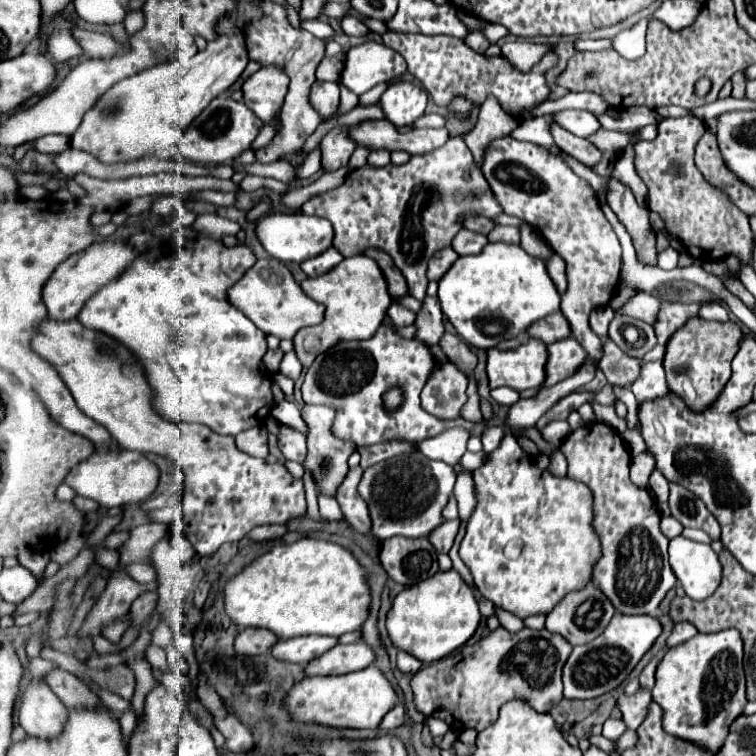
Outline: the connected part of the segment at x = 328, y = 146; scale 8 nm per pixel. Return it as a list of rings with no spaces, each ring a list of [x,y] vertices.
[[[335,127],[331,129],[323,139],[321,139],[321,167],[323,171],[331,173],[337,171],[339,167],[343,167],[351,153],[355,151],[353,141],[347,137],[345,127]]]

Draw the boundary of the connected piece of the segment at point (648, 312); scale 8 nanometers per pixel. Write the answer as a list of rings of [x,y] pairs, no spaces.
[[[637,293],[633,295],[633,299],[629,299],[629,303],[625,303],[625,307],[619,307],[615,313],[625,313],[629,317],[637,317],[647,323],[653,323],[657,309],[659,309],[659,299],[655,295]]]

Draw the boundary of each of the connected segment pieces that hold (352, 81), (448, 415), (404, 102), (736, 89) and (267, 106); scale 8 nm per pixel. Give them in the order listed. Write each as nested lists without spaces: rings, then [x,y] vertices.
[[[368,41],[346,53],[343,83],[355,95],[363,95],[379,83],[399,79],[407,69],[403,55],[383,43]]]
[[[437,363],[421,391],[421,407],[441,419],[455,419],[467,403],[467,377],[451,363]]]
[[[395,81],[387,87],[379,101],[385,117],[395,125],[413,125],[423,117],[427,107],[427,93],[423,87],[409,81]]]
[[[735,73],[733,77],[731,77],[731,83],[733,83],[733,97],[737,97],[737,99],[743,99],[745,97],[745,77],[743,77],[743,73]]]
[[[261,67],[243,83],[243,101],[259,119],[269,123],[283,105],[287,85],[289,75],[285,75],[285,71],[277,71],[277,67]]]

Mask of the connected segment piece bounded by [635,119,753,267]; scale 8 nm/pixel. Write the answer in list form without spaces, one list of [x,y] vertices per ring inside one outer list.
[[[699,119],[661,121],[659,133],[653,141],[641,141],[635,145],[635,171],[649,189],[647,207],[665,221],[667,231],[679,237],[679,241],[691,255],[695,255],[697,259],[725,259],[729,255],[735,255],[741,267],[745,267],[751,261],[753,247],[749,217],[739,211],[723,191],[709,185],[695,167],[693,153],[703,133],[705,125]]]

